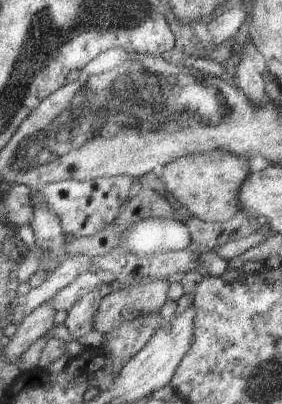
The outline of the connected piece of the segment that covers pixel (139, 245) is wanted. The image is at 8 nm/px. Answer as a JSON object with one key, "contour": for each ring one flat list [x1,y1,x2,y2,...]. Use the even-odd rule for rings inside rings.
{"contour":[[150,217,130,226,119,244,137,257,151,257,189,249,188,227,178,219]]}

